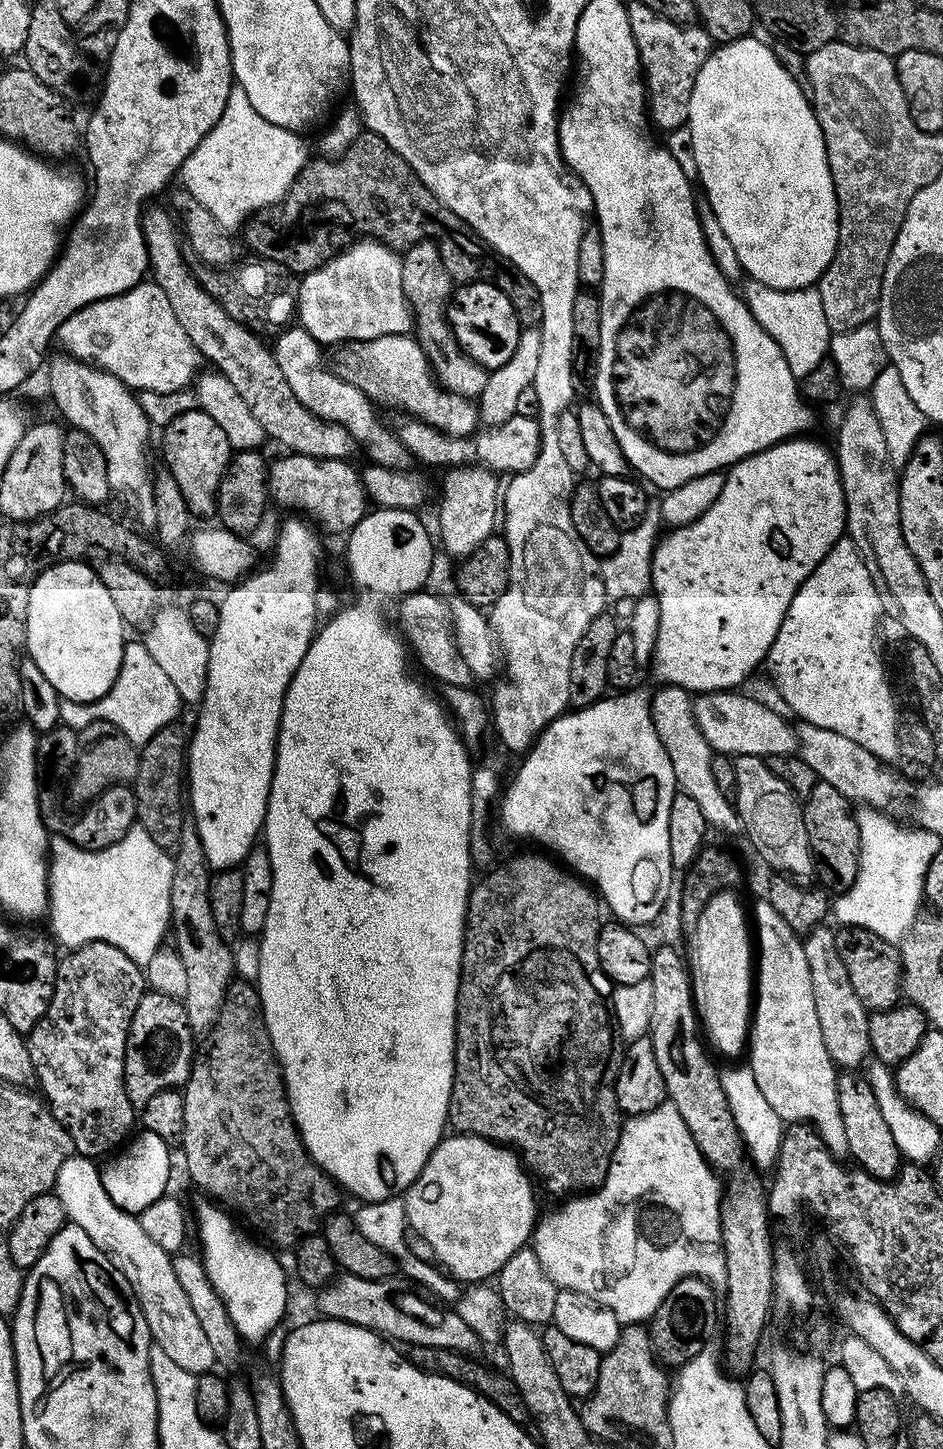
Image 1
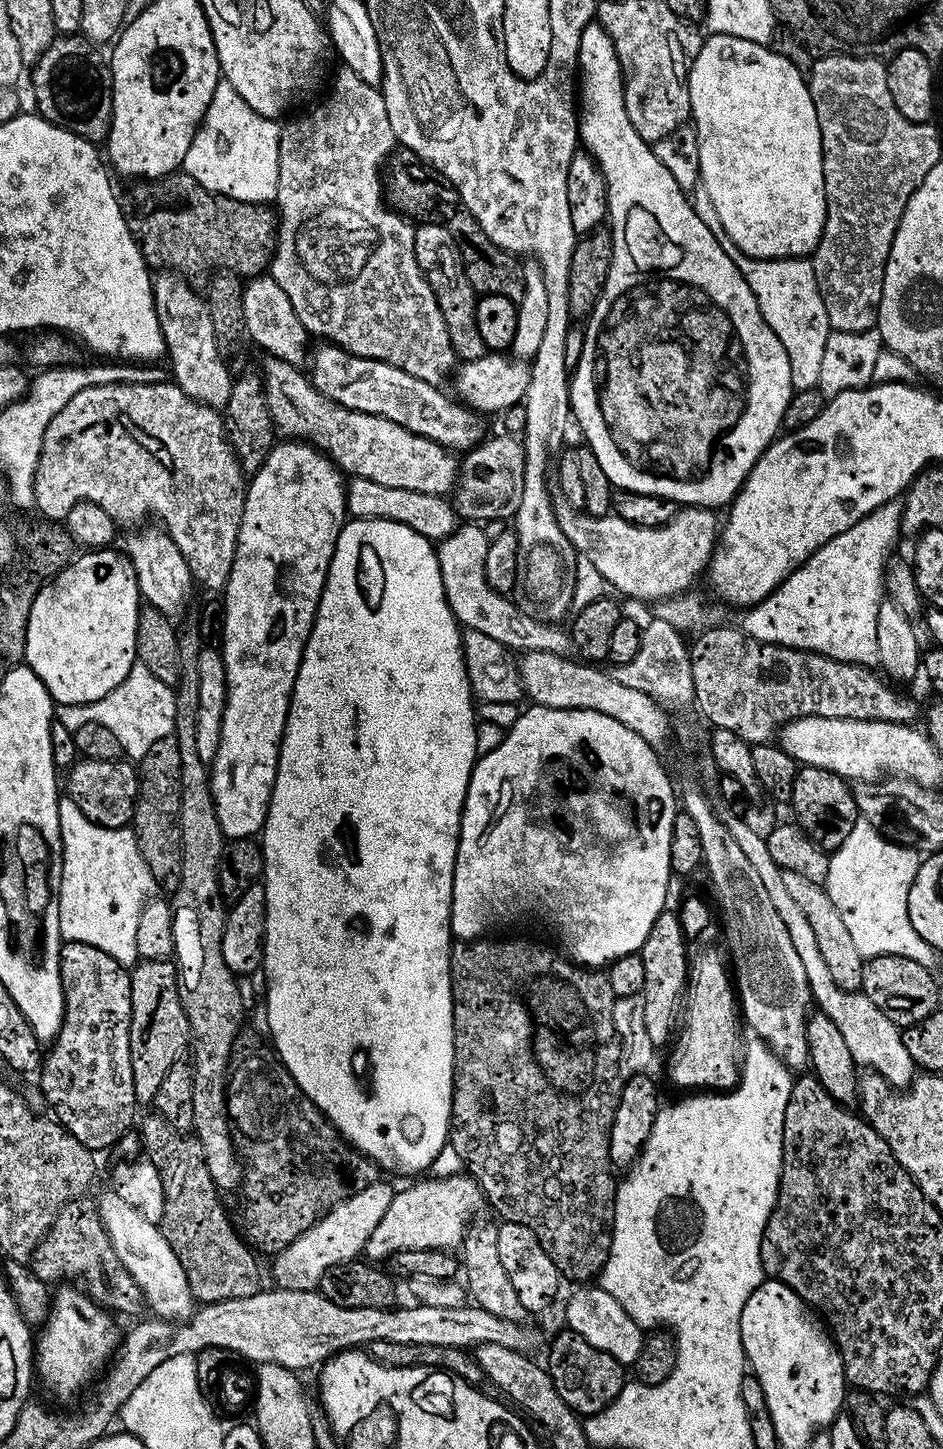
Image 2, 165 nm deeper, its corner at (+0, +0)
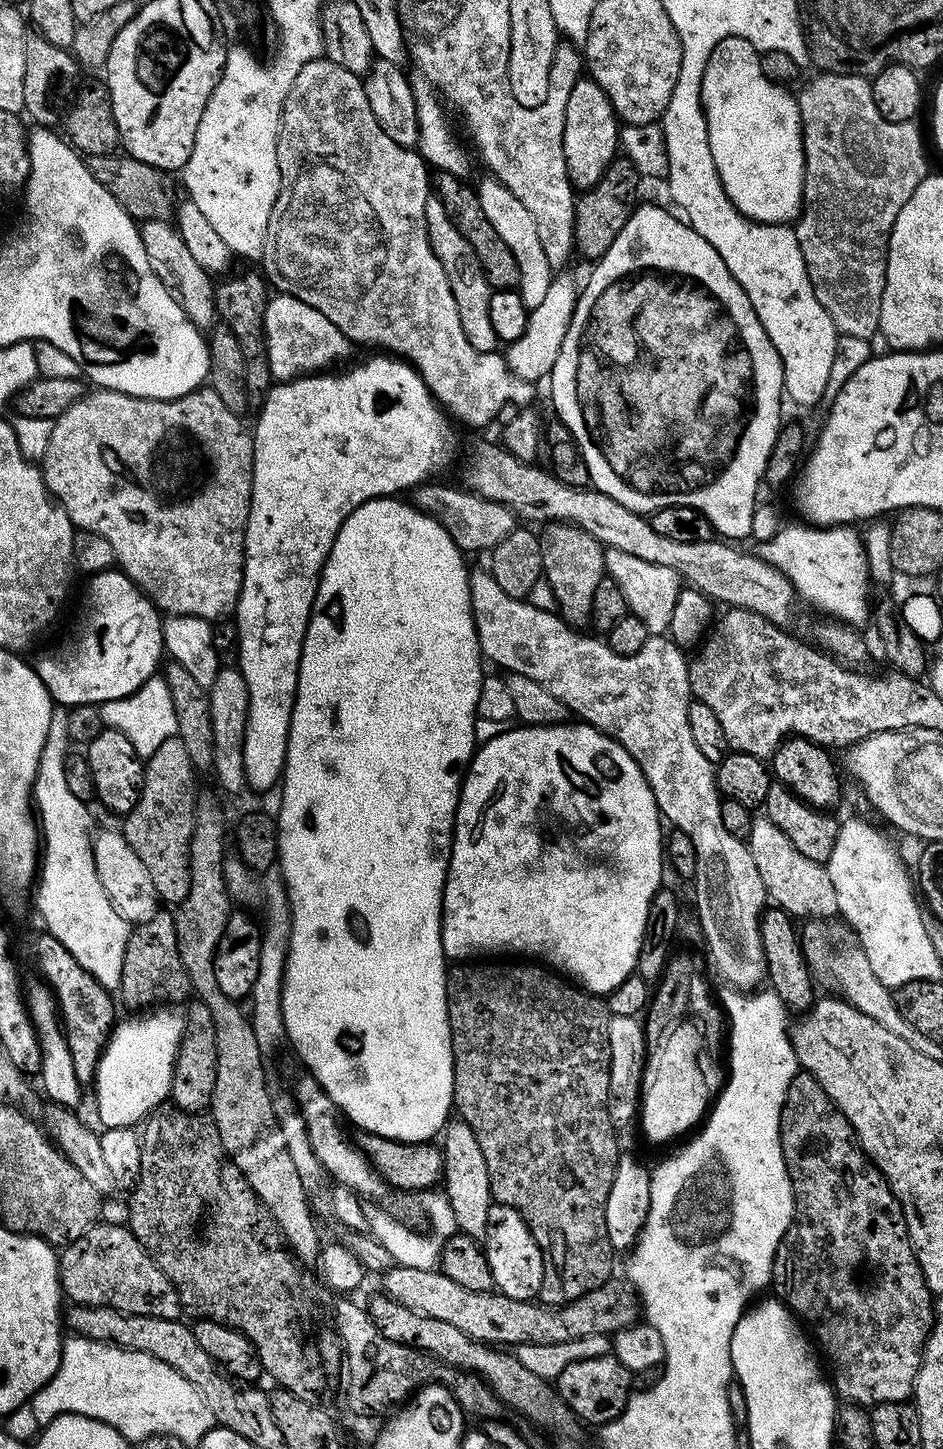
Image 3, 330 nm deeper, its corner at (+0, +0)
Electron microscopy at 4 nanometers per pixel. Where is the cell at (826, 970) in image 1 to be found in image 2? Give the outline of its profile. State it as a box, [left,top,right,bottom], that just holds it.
[782,872,865,990]

